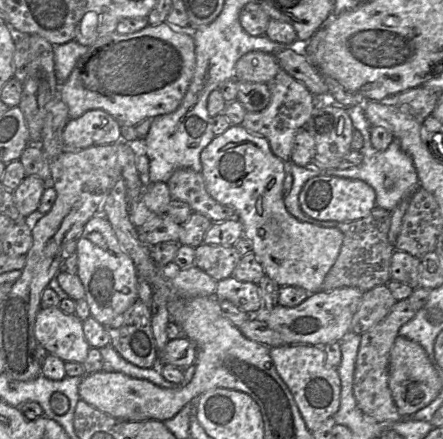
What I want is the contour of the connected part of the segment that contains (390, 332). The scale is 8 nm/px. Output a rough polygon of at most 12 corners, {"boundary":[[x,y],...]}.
{"boundary":[[397,301],[361,335],[353,394],[378,422],[403,418],[389,389],[390,352],[416,312]]}

